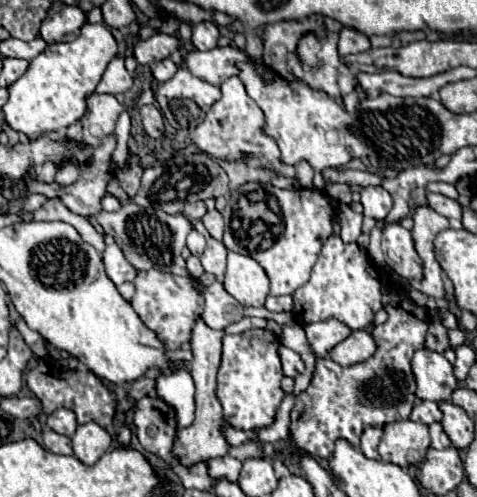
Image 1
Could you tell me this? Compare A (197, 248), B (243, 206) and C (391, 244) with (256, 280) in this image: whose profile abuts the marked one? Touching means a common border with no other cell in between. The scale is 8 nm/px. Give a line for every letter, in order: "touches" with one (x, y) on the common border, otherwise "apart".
A: apart
B: touches (257, 263)
C: apart

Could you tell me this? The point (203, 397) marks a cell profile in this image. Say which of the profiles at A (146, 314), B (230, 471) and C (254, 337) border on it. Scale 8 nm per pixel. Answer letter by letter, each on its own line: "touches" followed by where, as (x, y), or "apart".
A: touches (193, 328)
B: touches (218, 456)
C: touches (216, 382)

